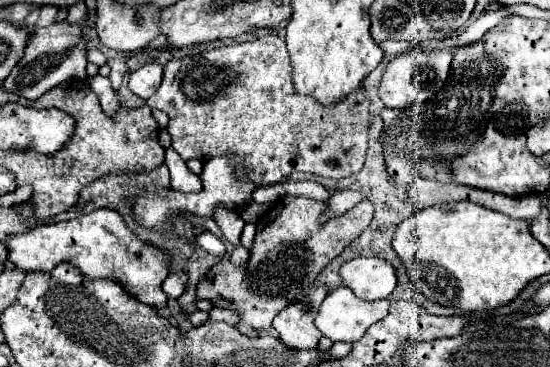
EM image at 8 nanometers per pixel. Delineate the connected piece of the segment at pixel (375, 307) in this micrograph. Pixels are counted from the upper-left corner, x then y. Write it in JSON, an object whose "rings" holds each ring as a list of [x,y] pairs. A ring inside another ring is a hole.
{"rings":[[[339,286],[323,300],[315,324],[333,342],[357,342],[371,324],[387,316],[387,308],[389,300],[367,302],[357,298],[347,286]]]}

